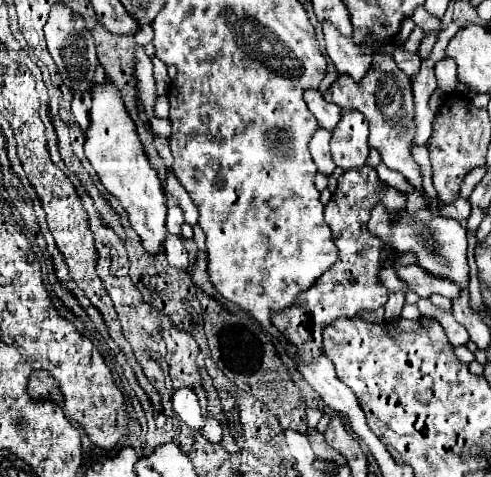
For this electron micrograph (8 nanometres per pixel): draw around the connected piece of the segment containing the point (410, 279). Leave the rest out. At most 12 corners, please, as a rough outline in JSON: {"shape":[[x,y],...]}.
{"shape":[[395,265],[399,279],[421,297],[459,297],[457,285],[437,281],[417,265]]}

